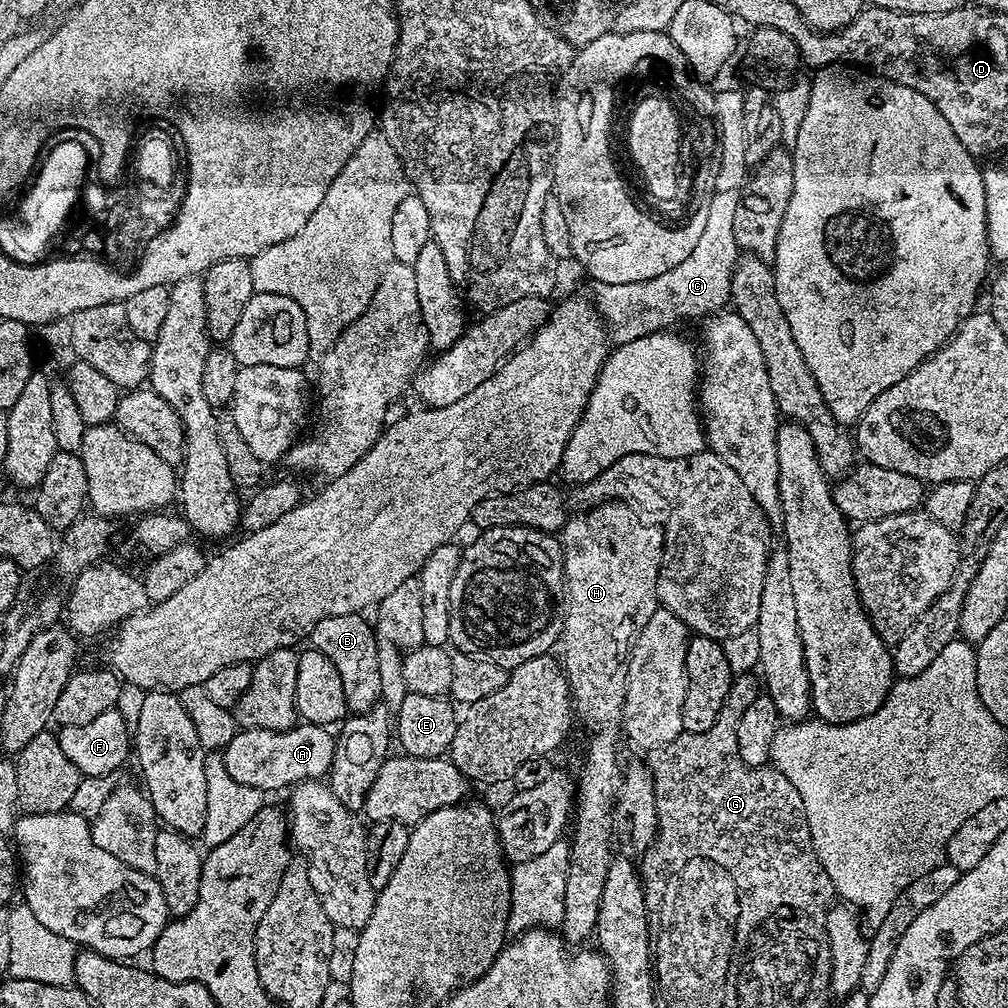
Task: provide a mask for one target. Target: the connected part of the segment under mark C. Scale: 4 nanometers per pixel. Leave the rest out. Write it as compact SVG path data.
M739 190L717 191L712 196L705 229L697 245L686 261L674 270L640 282L593 281L590 284L589 295L614 346L663 331L686 316L703 317L715 313L731 301L733 268L740 257L734 236L735 211L738 210L740 193Z

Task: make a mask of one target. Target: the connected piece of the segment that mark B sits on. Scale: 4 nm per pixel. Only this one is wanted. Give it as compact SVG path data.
M338 614L322 618L322 622L312 627L310 633L311 647L326 654L326 658L330 658L330 662L334 662L334 667L338 669L342 690L346 694L346 706L352 714L365 712L381 703L376 633L373 625L369 621L367 624L364 618L360 614Z

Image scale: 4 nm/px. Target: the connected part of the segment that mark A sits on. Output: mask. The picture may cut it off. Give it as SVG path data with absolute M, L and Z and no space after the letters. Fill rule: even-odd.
M297 722L290 730L281 732L239 729L223 748L222 755L226 770L234 782L242 782L242 786L254 786L265 794L272 794L279 788L288 790L305 780L327 777L332 770L335 749L335 735L325 725Z

